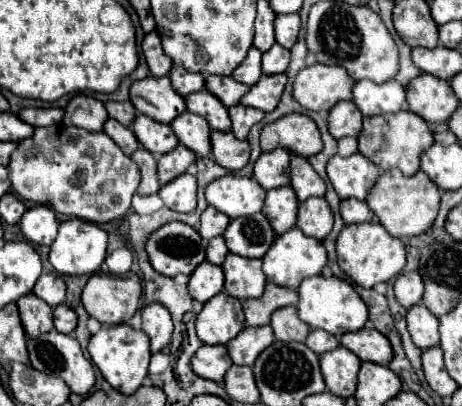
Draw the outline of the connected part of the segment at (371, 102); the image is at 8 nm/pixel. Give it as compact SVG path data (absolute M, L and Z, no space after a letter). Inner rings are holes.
M364 79L364 81L356 81L352 101L356 103L362 115L396 113L404 107L406 91L396 79L386 81L382 85Z

